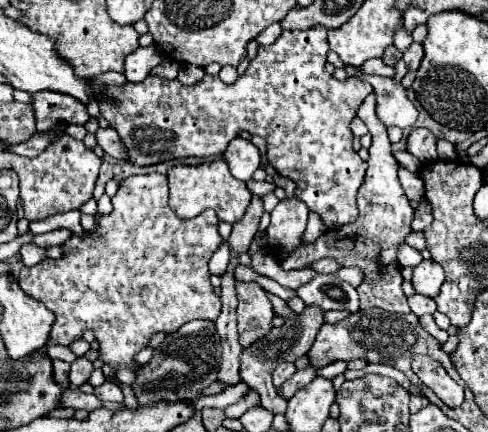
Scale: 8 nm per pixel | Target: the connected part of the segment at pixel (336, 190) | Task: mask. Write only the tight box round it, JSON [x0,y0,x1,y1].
[99,26,373,230]

